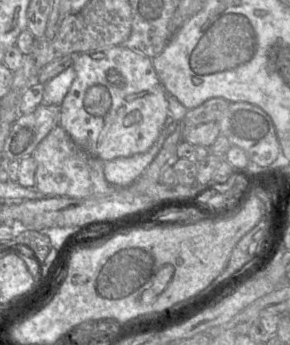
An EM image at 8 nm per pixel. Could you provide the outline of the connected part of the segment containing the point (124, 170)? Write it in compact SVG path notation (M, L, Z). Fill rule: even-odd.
M168 107L168 119L162 126L161 132L157 137L156 141L153 143L153 145L146 152L143 153L135 154L128 157L118 157L112 160L104 161L103 171L105 179L113 185L118 185L118 186L131 185L144 173L146 168L159 153L166 138L174 131L176 124L177 124L176 121L173 121L171 118L169 118L169 107Z

